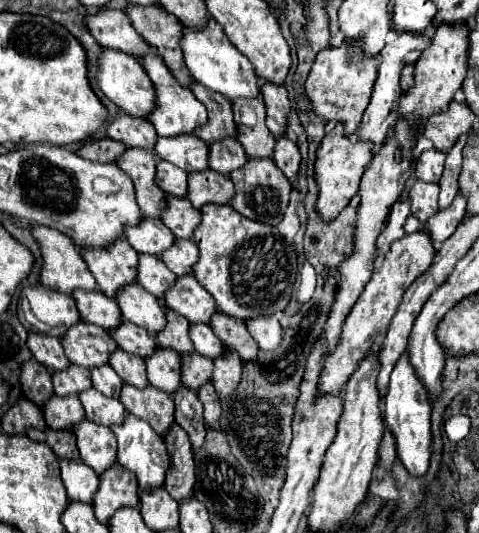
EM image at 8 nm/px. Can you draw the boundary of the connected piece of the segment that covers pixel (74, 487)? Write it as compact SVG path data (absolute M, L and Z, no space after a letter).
M60 459L60 469L68 497L74 501L92 503L92 495L100 483L96 471L76 459Z

